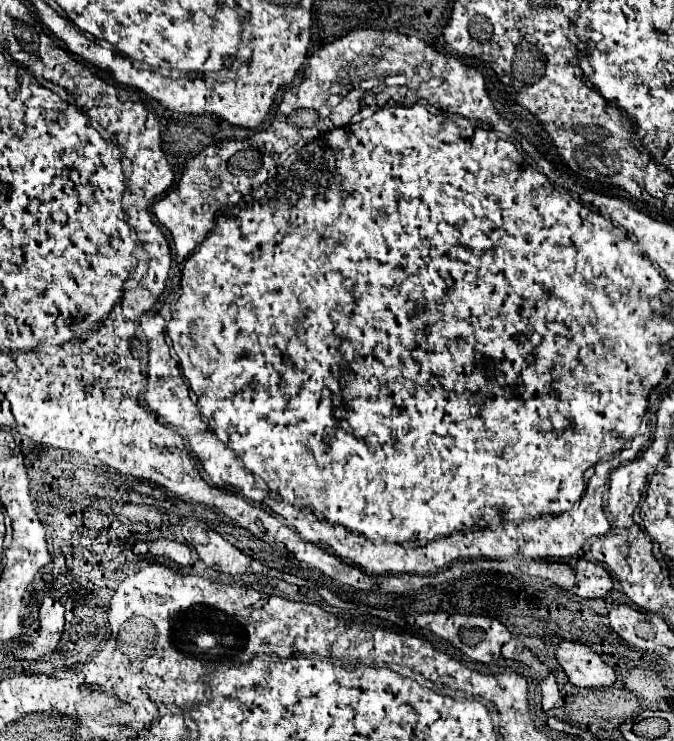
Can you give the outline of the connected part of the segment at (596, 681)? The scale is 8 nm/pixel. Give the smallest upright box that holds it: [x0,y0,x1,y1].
[556,641,616,687]

